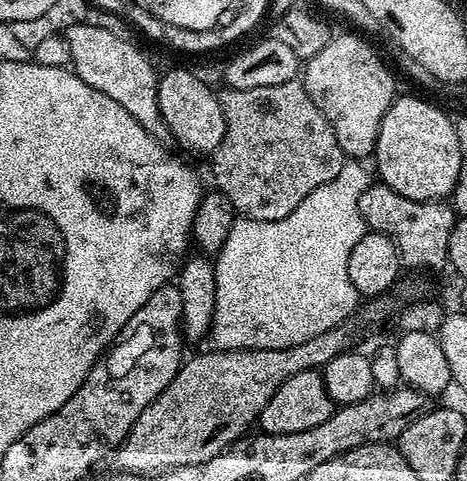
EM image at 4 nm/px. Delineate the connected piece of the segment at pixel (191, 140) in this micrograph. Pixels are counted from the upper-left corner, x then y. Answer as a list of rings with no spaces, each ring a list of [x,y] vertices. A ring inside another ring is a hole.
[[[170,71],[159,78],[158,104],[160,117],[164,117],[164,125],[168,125],[179,148],[194,155],[213,156],[220,141],[224,141],[224,113],[216,91],[190,71]]]

